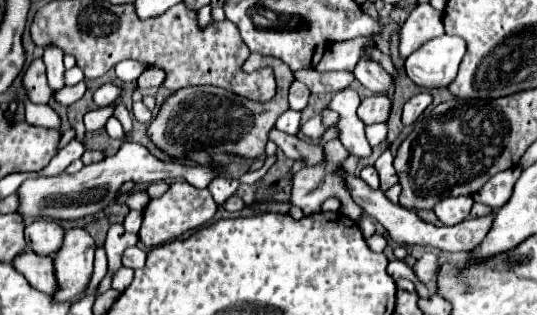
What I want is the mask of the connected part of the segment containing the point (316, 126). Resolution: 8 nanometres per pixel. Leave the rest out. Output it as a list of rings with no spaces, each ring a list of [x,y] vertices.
[[[316,114],[314,118],[310,118],[306,124],[302,124],[300,126],[300,132],[306,136],[306,138],[310,138],[310,140],[320,140],[322,138],[322,134],[324,134],[324,126],[322,126],[322,120],[320,120],[320,116]]]

